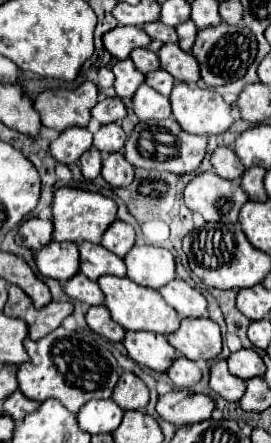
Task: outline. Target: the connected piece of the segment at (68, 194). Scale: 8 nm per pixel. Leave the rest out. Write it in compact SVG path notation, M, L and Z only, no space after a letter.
M63 186L55 192L53 198L53 240L55 242L71 240L77 244L89 240L93 244L99 244L107 226L115 222L115 218L117 218L117 204L111 198L97 192Z

